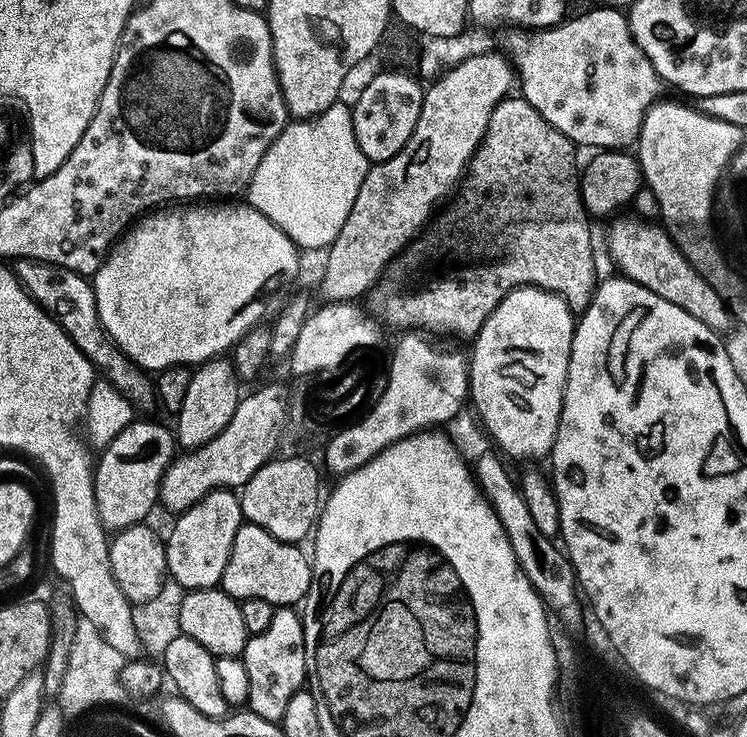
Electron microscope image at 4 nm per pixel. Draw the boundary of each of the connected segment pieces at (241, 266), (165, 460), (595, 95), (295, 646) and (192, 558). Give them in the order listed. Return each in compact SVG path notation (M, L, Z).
M192 202L187 206L164 206L159 210L149 211L139 217L129 227L127 233L120 237L112 245L112 251L104 257L104 262L94 274L94 291L96 293L96 316L100 320L100 327L104 329L109 340L139 368L149 374L159 374L166 368L178 368L181 366L199 366L205 360L215 360L228 348L234 334L232 319L259 294L260 290L272 279L280 276L292 278L300 272L299 249L292 239L280 228L270 222L251 204L241 202Z
M137 419L127 424L117 436L112 439L111 444L103 449L104 457L94 464L94 487L96 489L96 509L100 525L108 534L115 534L132 528L136 524L145 523L152 512L152 507L157 507L160 495L160 483L168 465L172 463L178 452L178 445L173 433L168 432L160 424L150 424L144 420Z
M601 6L593 12L588 12L585 16L578 16L574 20L567 19L563 24L555 28L541 28L539 30L525 30L520 26L512 26L512 29L504 36L504 48L502 47L503 55L507 56L515 75L518 77L518 88L521 88L522 98L526 102L530 102L530 106L534 106L534 110L538 110L538 114L542 114L544 121L550 126L554 126L566 138L572 140L573 145L584 148L592 148L591 150L608 150L613 147L612 144L616 140L616 123L619 120L639 121L647 112L651 104L657 103L661 99L662 81L660 75L654 70L654 66L649 62L639 46L636 45L635 38L632 37L632 31L628 26L627 15L621 9L609 8Z
M292 606L277 607L274 622L270 622L267 630L248 637L242 659L250 678L247 711L258 714L258 718L283 721L290 698L305 687L308 678L301 613Z
M232 490L212 492L206 499L199 500L193 508L181 513L176 520L176 525L173 526L172 533L166 536L164 545L168 563L167 575L171 583L173 580L174 583L188 588L184 590L217 587L226 570L226 562L230 562L234 534L244 520L239 495Z

